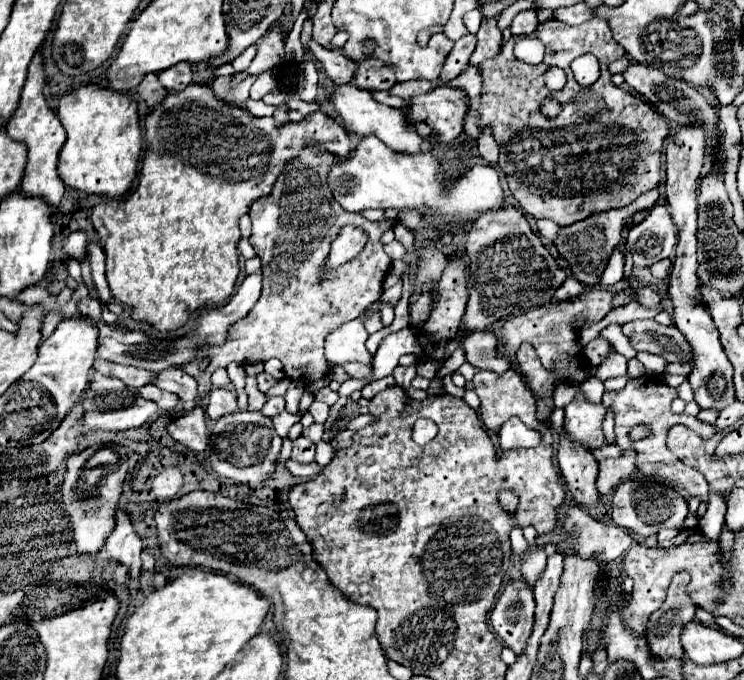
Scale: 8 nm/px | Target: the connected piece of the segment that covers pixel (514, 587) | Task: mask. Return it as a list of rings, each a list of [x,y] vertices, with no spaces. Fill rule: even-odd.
[[[523,581],[509,583],[491,611],[493,629],[517,657],[523,655],[523,645],[527,645],[527,637],[531,637],[533,611],[533,591]]]

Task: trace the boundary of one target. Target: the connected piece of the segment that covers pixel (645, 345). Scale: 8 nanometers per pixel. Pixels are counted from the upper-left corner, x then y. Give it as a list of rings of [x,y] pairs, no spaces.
[[[653,319],[631,321],[623,325],[623,333],[637,351],[659,355],[669,363],[693,363],[691,345],[675,325],[663,327]]]

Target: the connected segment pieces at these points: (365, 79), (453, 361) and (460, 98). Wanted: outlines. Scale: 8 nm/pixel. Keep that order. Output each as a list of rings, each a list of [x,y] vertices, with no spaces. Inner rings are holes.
[[[367,59],[357,67],[357,71],[353,75],[353,83],[359,89],[367,89],[367,91],[391,89],[395,85],[395,73],[383,61]]]
[[[459,347],[459,349],[445,361],[441,373],[443,373],[443,375],[447,375],[447,373],[455,373],[463,363],[465,363],[465,353],[463,353],[463,347]]]
[[[437,87],[421,97],[413,97],[409,101],[409,109],[405,111],[409,123],[425,121],[433,131],[437,131],[441,137],[441,143],[453,143],[463,133],[463,119],[467,113],[467,95],[459,87]]]

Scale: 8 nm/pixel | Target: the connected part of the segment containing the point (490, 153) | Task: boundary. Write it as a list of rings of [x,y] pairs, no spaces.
[[[489,125],[481,131],[481,135],[479,135],[479,139],[477,139],[477,151],[479,151],[479,155],[481,155],[487,163],[497,163],[499,145],[495,143],[493,131],[491,131]]]

